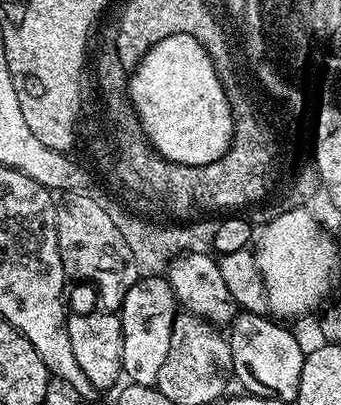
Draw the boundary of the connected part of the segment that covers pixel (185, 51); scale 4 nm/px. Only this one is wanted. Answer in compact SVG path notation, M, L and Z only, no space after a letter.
M174 33L174 37L162 37L162 41L158 41L153 47L149 47L148 50L145 51L143 57L139 63L136 64L130 75L130 107L131 110L135 111L141 129L147 136L152 150L156 151L161 157L169 159L170 162L188 166L210 165L211 162L216 162L219 158L222 158L232 143L231 109L227 103L226 93L223 91L223 85L216 76L215 67L211 63L211 58L208 56L206 48L203 47L198 40L190 37L186 33Z

